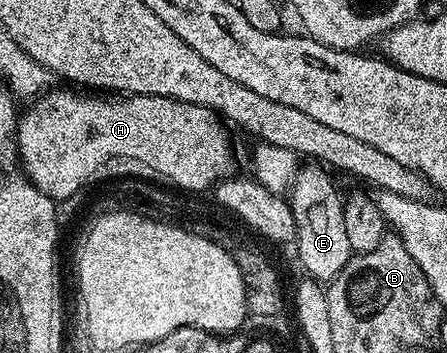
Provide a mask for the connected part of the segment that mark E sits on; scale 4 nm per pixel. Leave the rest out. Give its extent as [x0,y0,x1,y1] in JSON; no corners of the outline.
[288,165,352,281]

